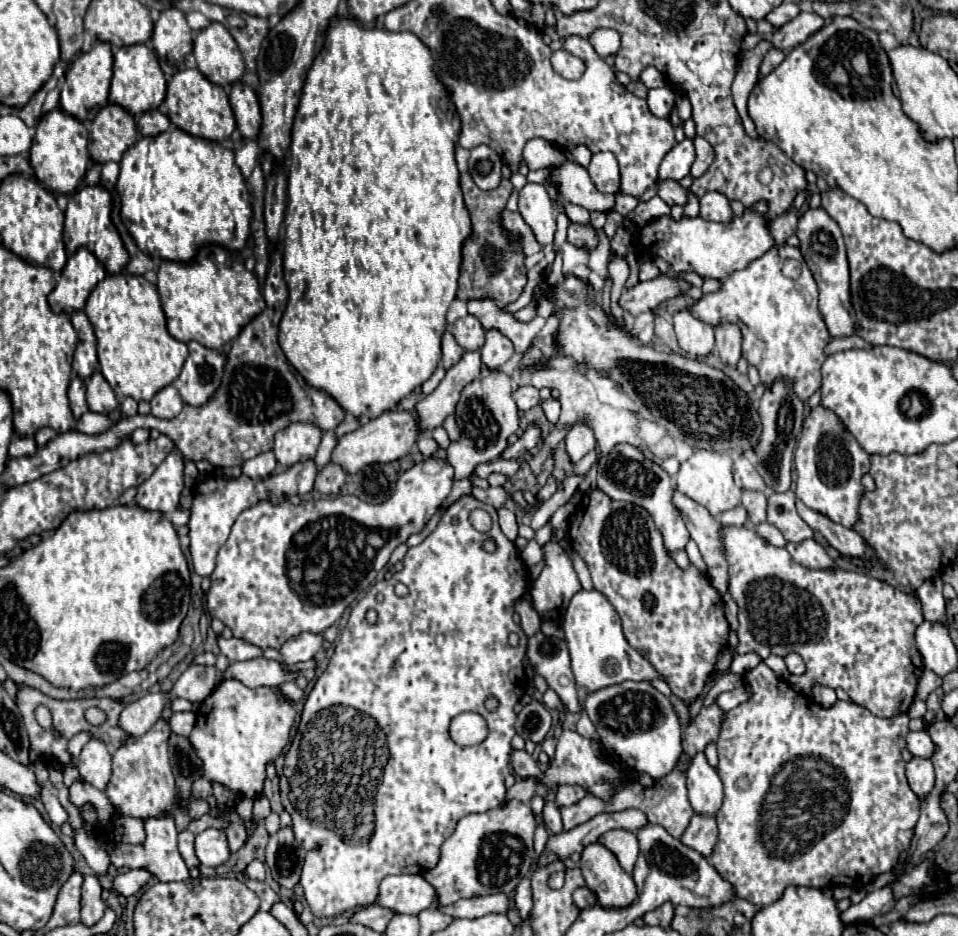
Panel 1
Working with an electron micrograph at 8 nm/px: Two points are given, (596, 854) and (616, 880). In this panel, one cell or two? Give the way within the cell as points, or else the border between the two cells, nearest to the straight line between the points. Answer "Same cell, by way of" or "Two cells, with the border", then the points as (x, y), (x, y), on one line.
Same cell, by way of (602, 868)

